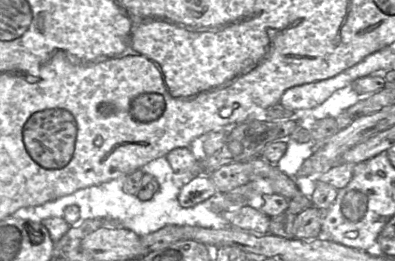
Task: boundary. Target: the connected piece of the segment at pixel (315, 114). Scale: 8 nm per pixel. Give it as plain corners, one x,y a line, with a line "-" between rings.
347,85
335,91
326,101
314,108
293,110
293,119
298,122
299,126
303,127
302,124
306,119
337,118
342,112
359,102
360,99
361,96
350,85

